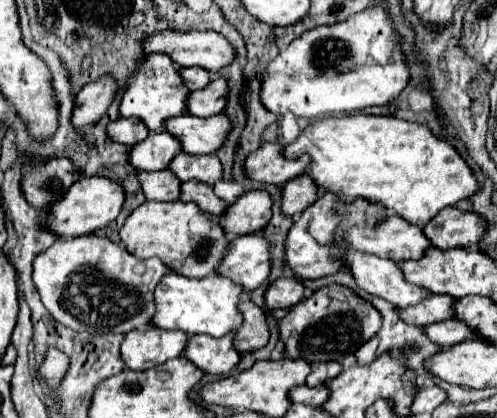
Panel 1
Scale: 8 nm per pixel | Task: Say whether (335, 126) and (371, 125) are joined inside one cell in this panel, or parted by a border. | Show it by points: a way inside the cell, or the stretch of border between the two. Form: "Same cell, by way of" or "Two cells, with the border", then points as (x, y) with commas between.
Same cell, by way of (353, 128)

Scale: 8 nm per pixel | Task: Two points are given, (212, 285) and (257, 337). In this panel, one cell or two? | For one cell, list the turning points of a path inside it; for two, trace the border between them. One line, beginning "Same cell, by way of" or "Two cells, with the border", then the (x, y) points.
Two cells, with the border (234, 333), (243, 323), (243, 315), (240, 313), (238, 305), (240, 297), (244, 294)

